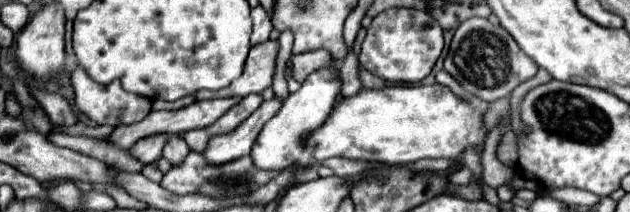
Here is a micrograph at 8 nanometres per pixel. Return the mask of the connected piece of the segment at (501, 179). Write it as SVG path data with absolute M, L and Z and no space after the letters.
M496 126L484 144L484 154L482 154L482 164L484 164L484 182L492 188L498 188L502 184L508 184L514 178L514 168L504 166L498 158L496 158L496 146L500 140L502 128Z

